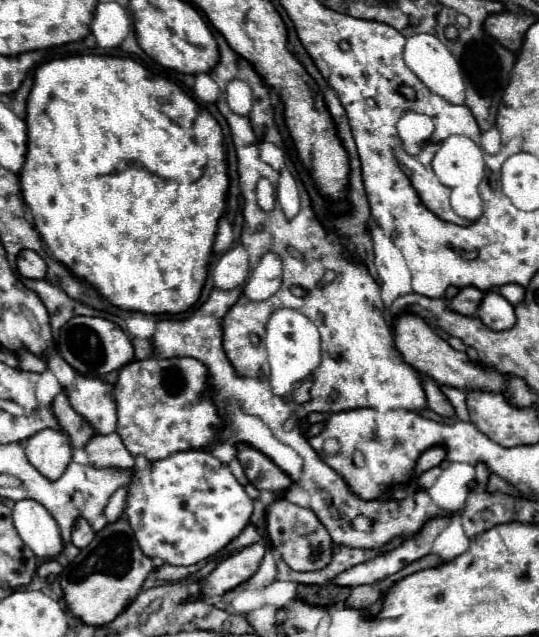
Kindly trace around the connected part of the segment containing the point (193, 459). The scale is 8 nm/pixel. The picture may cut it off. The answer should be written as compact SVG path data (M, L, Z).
M180 451L166 459L154 461L146 469L136 471L128 487L128 505L124 509L124 517L130 521L140 549L148 557L158 557L164 563L194 565L204 561L224 549L250 523L252 499L230 473L228 465L220 463L208 451Z

